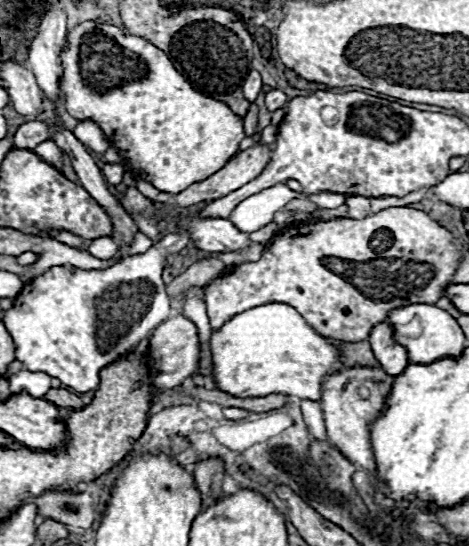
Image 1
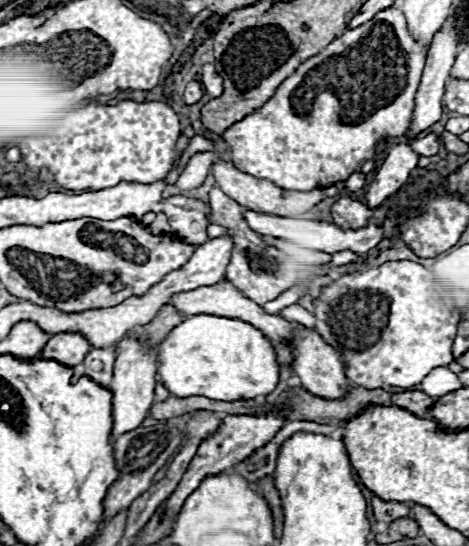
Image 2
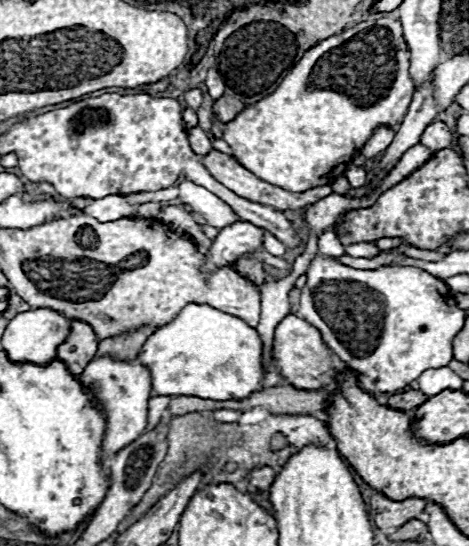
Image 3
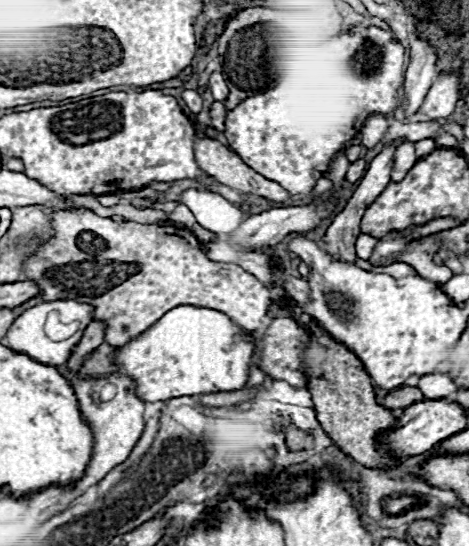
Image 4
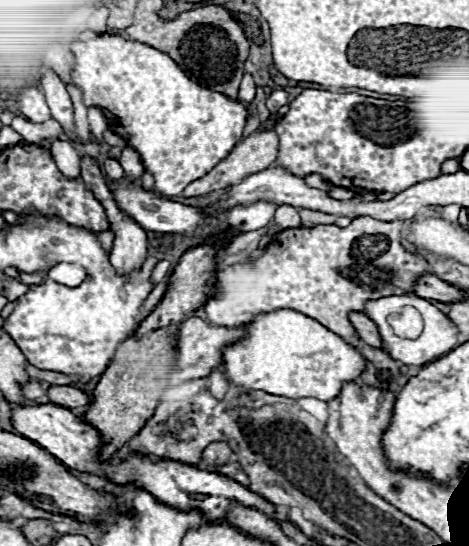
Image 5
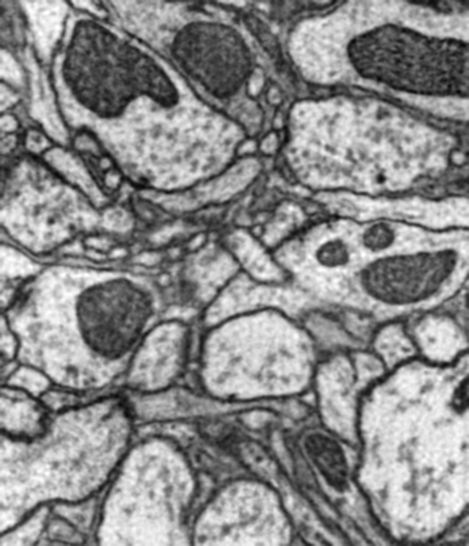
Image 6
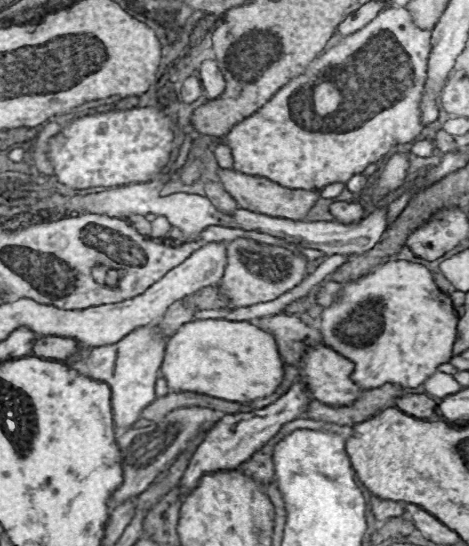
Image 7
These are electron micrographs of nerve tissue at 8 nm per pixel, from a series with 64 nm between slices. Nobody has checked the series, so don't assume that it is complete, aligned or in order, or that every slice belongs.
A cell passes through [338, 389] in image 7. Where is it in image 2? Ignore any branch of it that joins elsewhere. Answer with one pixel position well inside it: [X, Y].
[322, 372]

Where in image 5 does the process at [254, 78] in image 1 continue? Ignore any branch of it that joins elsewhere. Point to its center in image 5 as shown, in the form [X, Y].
[246, 90]

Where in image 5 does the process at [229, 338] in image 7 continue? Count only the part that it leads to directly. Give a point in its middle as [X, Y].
[286, 353]

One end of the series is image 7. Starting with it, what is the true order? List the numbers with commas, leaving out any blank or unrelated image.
7, 2, 6, 3, 1, 4, 5

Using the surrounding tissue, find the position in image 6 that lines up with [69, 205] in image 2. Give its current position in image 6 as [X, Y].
[399, 205]

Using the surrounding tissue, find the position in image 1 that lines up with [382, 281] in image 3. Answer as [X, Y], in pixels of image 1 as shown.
[86, 281]

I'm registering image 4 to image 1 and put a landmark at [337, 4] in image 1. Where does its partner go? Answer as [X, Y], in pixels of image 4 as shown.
[131, 4]

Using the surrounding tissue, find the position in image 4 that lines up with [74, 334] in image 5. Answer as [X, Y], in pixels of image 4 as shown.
[394, 334]

